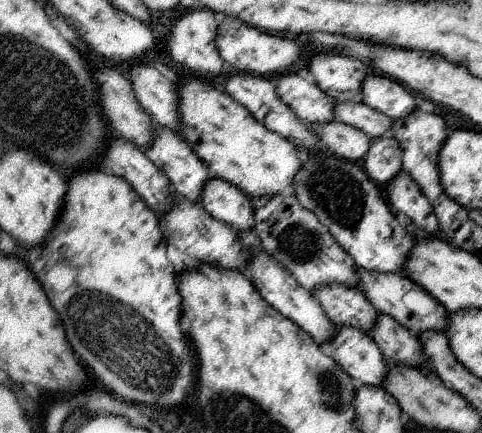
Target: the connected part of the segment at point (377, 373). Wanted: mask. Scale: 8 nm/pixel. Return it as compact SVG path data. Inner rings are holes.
M336 326L334 341L324 349L360 385L382 387L391 371L382 350L368 333L351 327Z

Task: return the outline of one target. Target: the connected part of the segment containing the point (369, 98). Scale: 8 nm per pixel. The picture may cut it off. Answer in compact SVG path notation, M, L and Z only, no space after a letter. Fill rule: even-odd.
M377 71L368 74L362 88L363 102L370 108L386 114L393 121L408 116L420 103L406 86Z

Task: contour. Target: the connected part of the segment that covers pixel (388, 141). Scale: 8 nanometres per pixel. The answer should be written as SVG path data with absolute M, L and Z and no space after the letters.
M392 136L372 139L364 160L368 177L381 186L390 185L403 172L403 153Z

